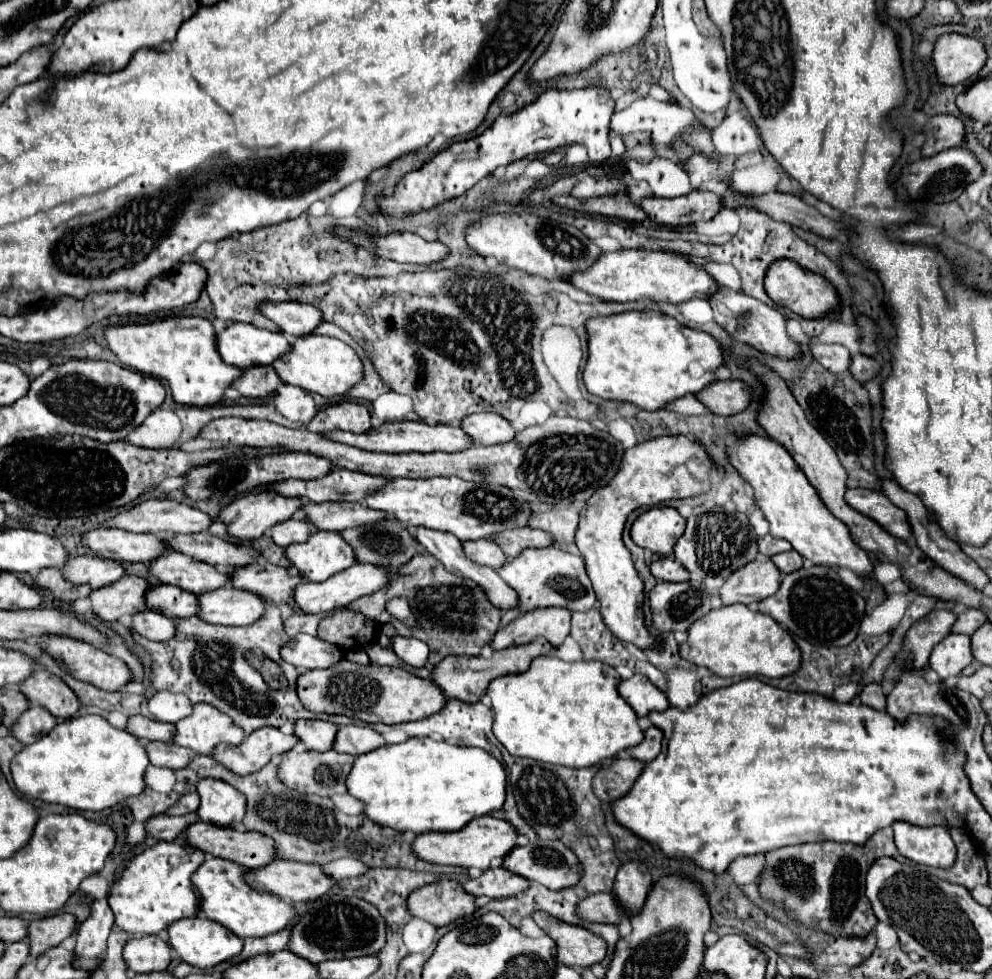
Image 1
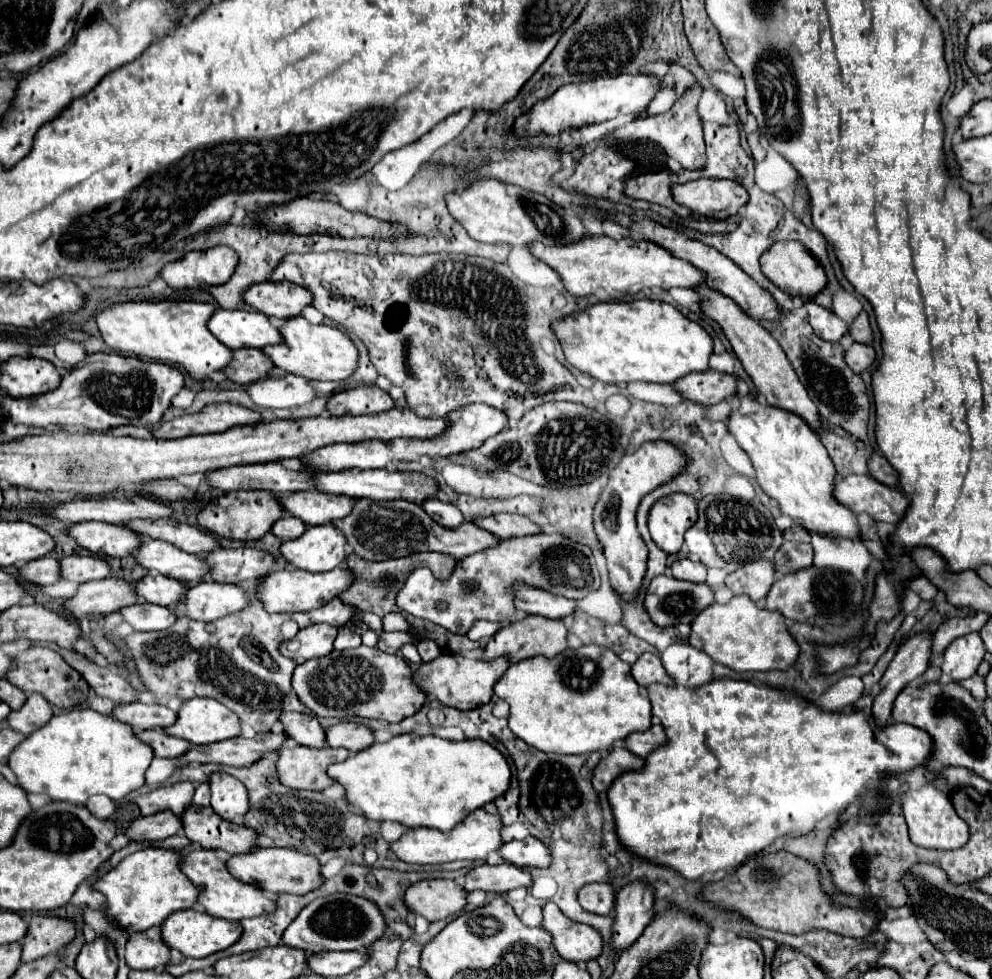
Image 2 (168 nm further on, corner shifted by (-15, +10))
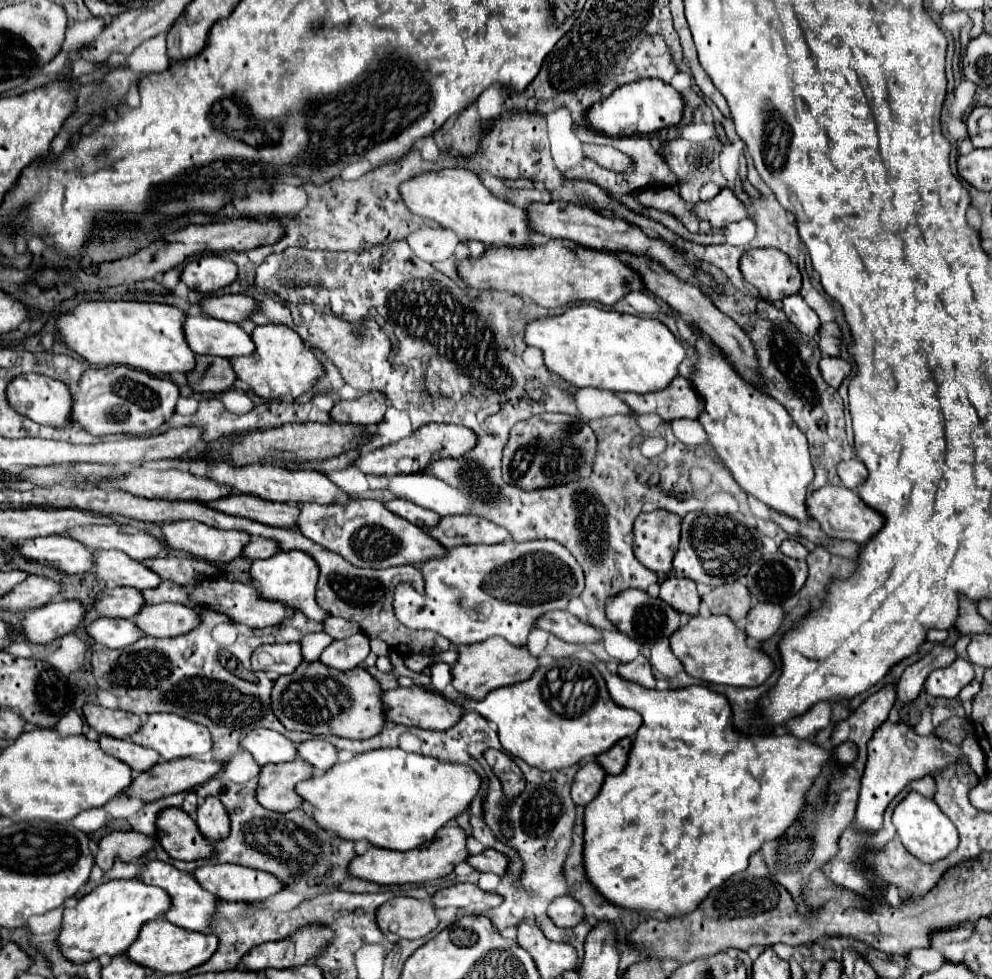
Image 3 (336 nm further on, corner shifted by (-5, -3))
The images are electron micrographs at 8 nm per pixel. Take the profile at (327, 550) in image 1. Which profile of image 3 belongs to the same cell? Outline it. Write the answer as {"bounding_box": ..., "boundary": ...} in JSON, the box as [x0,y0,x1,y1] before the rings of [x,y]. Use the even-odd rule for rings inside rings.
{"bounding_box":[248,551,328,623],"boundary":[[[280,551],[280,553],[276,553],[276,555],[274,555],[274,557],[270,557],[270,559],[254,561],[254,563],[250,565],[250,571],[248,571],[248,573],[250,573],[250,579],[252,579],[252,583],[254,583],[254,589],[256,589],[256,583],[258,583],[260,599],[284,603],[286,607],[292,607],[292,609],[296,609],[296,611],[302,611],[308,619],[314,619],[314,621],[318,621],[318,623],[322,623],[322,621],[328,617],[328,613],[326,613],[326,611],[322,611],[322,609],[318,607],[318,603],[316,603],[318,565],[316,565],[316,561],[314,561],[310,555],[304,555],[302,551],[290,551],[290,553]]]}

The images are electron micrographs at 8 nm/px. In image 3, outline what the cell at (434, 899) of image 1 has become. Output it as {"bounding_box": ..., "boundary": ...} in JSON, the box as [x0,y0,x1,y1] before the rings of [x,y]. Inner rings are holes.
{"bounding_box":[376,897,438,939],"boundary":[[[392,897],[376,911],[376,923],[384,933],[400,939],[418,939],[438,925],[434,905],[410,897]]]}

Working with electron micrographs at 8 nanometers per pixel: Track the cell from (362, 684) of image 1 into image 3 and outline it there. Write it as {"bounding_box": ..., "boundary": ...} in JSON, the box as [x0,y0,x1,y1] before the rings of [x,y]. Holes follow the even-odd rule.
{"bounding_box":[272,661,386,739],"boundary":[[[320,661],[302,663],[294,673],[276,679],[272,687],[272,711],[288,731],[346,739],[370,739],[380,733],[386,721],[380,707],[380,685],[364,667],[338,671]]]}

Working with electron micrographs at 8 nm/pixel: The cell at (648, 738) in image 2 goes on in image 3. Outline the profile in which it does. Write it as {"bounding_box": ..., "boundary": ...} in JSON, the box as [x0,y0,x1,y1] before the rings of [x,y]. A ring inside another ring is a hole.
{"bounding_box":[596,737,632,775],"boundary":[[[626,737],[626,739],[622,739],[622,741],[618,741],[610,751],[598,755],[596,761],[598,761],[598,765],[604,767],[604,771],[606,771],[608,775],[620,775],[620,771],[626,767],[630,747],[632,747],[632,741]]]}

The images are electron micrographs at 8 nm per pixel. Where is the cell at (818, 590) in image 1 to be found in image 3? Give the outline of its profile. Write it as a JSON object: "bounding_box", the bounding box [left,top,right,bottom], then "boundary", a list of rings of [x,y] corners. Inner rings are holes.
{"bounding_box":[746,603,784,641],"boundary":[[[756,603],[746,617],[746,635],[756,641],[770,639],[784,619],[784,611],[776,603]]]}

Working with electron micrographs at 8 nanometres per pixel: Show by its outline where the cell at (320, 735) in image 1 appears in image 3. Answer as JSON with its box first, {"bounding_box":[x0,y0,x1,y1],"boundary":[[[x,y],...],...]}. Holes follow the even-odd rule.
{"bounding_box":[240,729,298,767],"boundary":[[[270,729],[250,731],[250,735],[242,739],[240,747],[246,749],[260,767],[266,763],[286,763],[298,757],[296,745],[278,731]]]}

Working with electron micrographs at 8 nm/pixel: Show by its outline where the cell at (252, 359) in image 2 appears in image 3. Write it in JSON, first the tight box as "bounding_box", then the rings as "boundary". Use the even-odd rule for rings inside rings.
{"bounding_box":[186,355,236,393],"boundary":[[[196,355],[196,367],[186,373],[186,381],[198,393],[222,393],[232,387],[236,375],[228,359]]]}

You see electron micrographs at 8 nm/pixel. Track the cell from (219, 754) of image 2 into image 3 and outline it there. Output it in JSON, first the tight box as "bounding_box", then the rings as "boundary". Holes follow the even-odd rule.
{"bounding_box":[126,761,220,803],"boundary":[[[162,761],[134,777],[126,795],[136,797],[142,803],[152,803],[154,799],[162,799],[180,791],[190,791],[192,787],[206,783],[212,775],[218,773],[218,769],[220,765],[216,761]]]}

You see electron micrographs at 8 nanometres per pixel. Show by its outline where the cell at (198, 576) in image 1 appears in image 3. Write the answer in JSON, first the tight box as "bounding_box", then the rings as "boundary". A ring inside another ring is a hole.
{"bounding_box":[94,551,162,589],"boundary":[[[96,551],[94,553],[94,575],[106,585],[152,589],[162,583],[162,579],[150,571],[144,563],[130,559],[122,551]]]}

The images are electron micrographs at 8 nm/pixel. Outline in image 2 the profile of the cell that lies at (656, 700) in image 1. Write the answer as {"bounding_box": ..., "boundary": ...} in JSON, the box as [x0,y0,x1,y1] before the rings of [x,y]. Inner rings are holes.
{"bounding_box":[632,654,674,688],"boundary":[[[642,654],[638,658],[638,662],[632,664],[632,676],[642,688],[648,688],[650,684],[664,684],[664,686],[674,684],[672,678],[668,678],[668,674],[656,654]]]}

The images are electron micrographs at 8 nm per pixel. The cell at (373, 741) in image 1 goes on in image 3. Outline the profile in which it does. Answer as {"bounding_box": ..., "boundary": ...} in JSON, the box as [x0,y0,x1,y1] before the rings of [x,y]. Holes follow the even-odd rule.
{"bounding_box":[298,739,336,771],"boundary":[[[312,739],[298,745],[298,757],[308,761],[316,771],[328,771],[336,763],[336,747],[324,739]]]}

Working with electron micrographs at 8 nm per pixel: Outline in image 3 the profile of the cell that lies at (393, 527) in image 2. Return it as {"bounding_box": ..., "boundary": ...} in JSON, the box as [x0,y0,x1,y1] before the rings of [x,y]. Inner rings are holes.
{"bounding_box":[298,499,444,569],"boundary":[[[350,499],[348,503],[300,503],[298,531],[324,549],[342,555],[356,567],[388,569],[396,565],[418,565],[432,557],[442,557],[444,547],[420,531],[420,527],[390,513],[380,501]]]}

